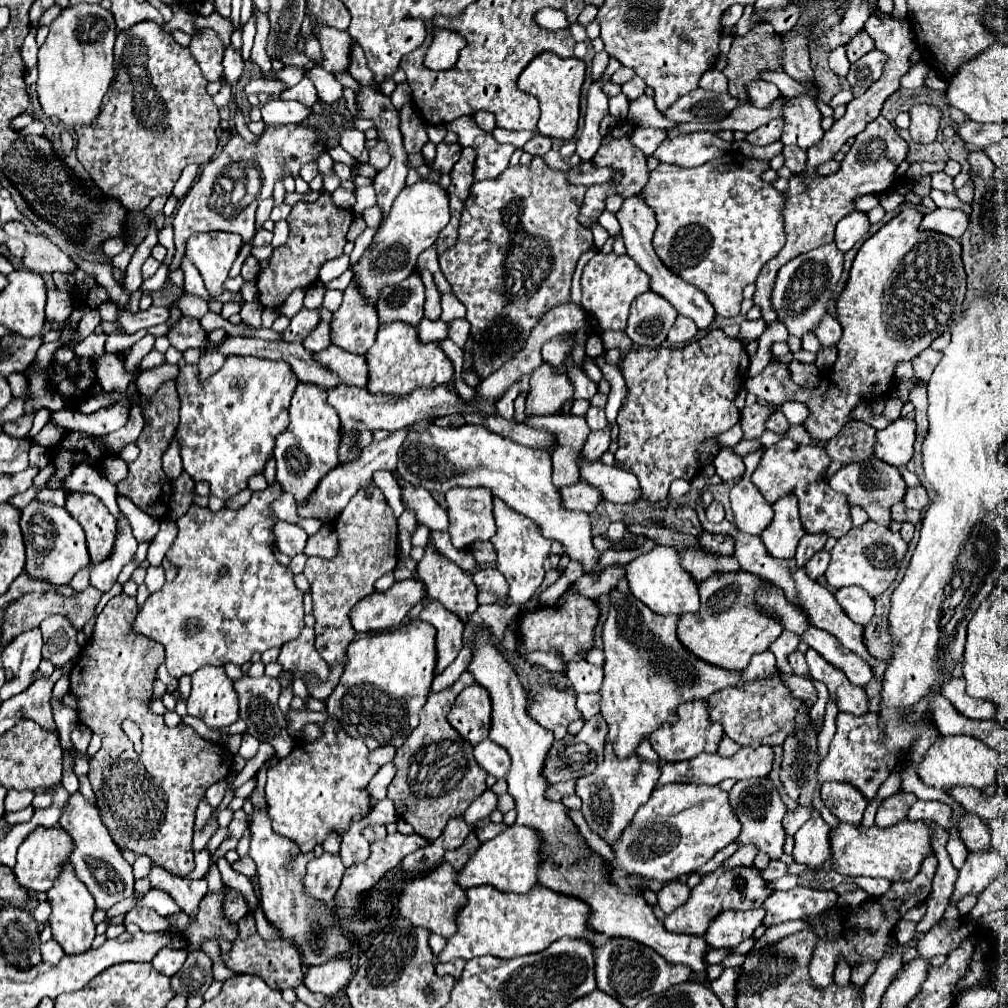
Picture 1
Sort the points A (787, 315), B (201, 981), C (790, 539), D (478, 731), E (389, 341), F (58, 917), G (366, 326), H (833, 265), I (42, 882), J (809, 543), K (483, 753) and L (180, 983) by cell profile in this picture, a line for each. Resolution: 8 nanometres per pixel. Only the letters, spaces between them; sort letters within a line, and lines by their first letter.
A H
B L
C
D
E
F
G
I
J
K

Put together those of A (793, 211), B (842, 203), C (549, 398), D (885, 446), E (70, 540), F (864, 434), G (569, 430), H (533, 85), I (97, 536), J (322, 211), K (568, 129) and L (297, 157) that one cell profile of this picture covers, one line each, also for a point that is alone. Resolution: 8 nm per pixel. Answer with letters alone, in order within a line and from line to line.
A B
C
D
E
F
G
H K
I
J
L

